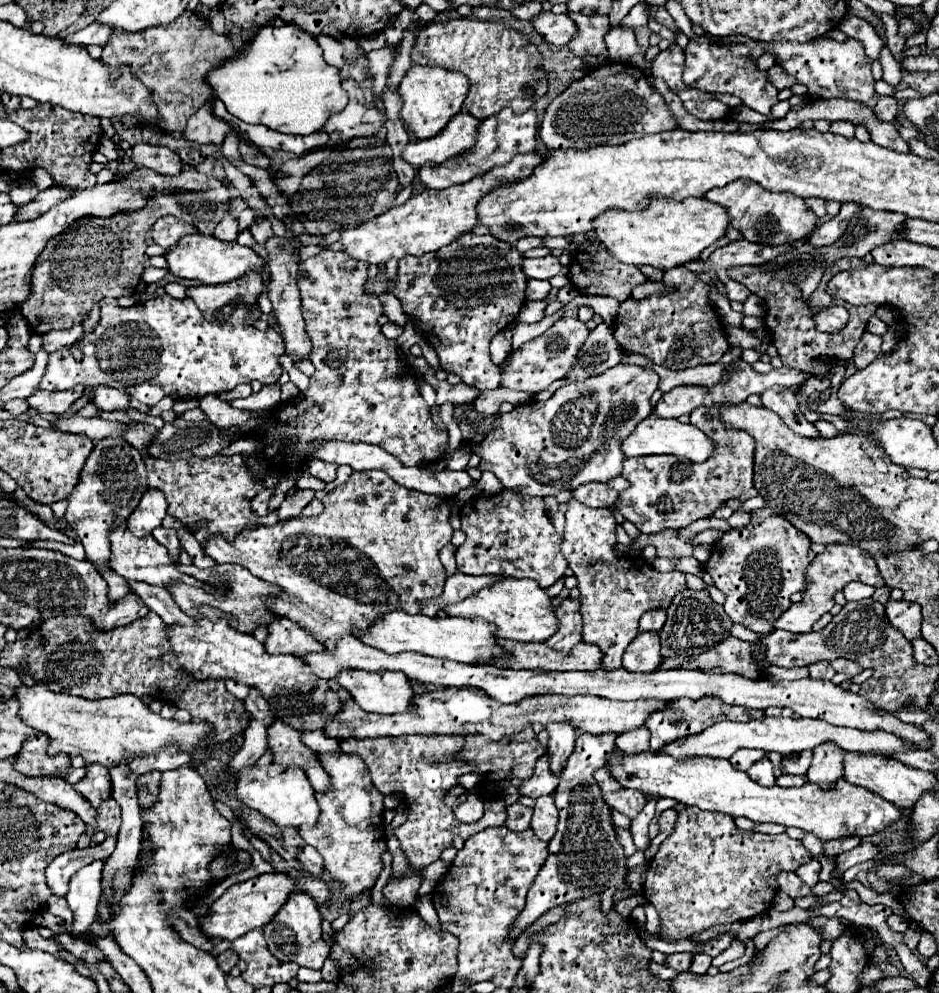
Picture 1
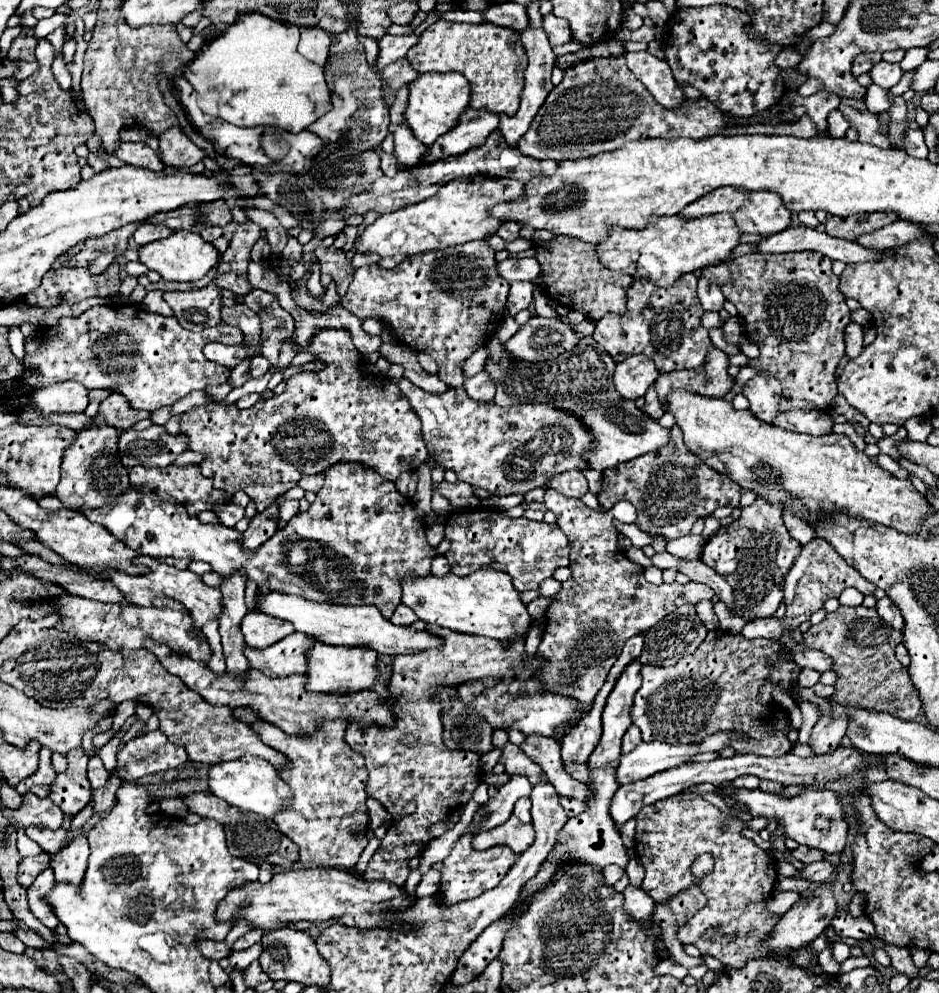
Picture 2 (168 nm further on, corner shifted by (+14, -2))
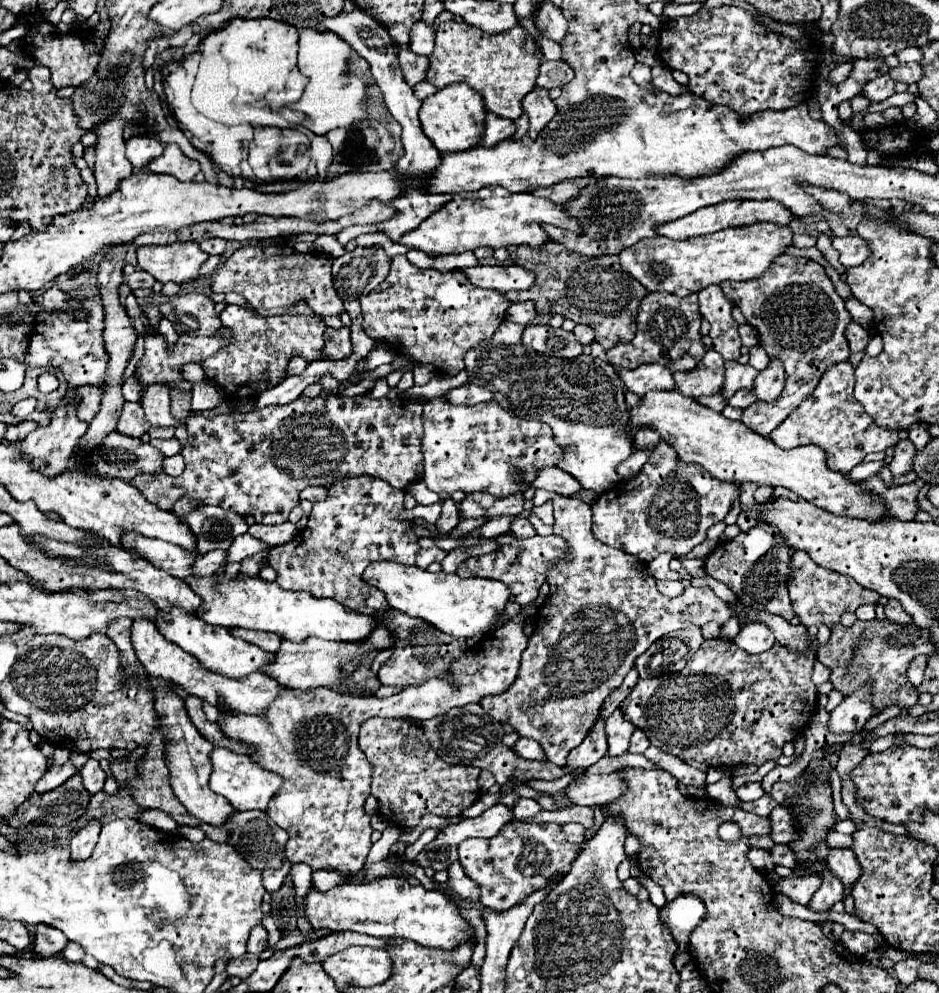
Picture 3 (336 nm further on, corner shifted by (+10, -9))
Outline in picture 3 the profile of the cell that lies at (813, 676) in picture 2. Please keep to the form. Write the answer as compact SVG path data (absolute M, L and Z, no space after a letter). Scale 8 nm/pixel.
M817 660L815 666L813 666L813 682L815 682L815 686L827 682L829 676L831 676L831 670L829 670L827 666L823 666L823 664Z

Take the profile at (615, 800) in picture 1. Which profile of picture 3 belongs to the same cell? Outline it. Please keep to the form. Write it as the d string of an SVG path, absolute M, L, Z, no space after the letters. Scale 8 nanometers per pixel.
M519 738L519 740L515 742L513 750L515 750L519 756L527 758L527 760L545 760L541 746L539 746L535 740L529 740L529 738Z

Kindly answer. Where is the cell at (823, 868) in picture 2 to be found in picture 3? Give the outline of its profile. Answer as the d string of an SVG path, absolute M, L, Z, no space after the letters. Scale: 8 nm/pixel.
M793 874L785 880L779 882L781 892L791 898L797 904L807 906L815 894L815 890L821 886L821 878L817 878L815 874Z

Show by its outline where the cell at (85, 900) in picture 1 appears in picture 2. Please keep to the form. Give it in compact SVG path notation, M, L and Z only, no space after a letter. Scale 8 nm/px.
M77 835L67 847L51 857L49 867L55 871L57 883L69 883L81 887L81 877L85 877L89 857L89 845L85 835Z

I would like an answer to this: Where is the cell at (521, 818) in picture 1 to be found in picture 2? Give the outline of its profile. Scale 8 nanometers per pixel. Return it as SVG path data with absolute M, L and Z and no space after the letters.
M511 815L503 825L481 831L473 837L473 847L483 851L493 845L509 845L515 853L523 853L535 839L535 829L529 823L521 823L515 815Z

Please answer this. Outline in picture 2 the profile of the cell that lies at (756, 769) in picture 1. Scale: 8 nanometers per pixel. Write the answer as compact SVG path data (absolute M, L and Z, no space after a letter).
M741 775L741 777L737 777L733 781L733 785L735 787L741 787L741 789L757 789L759 787L759 781L761 779L757 779L755 775Z

